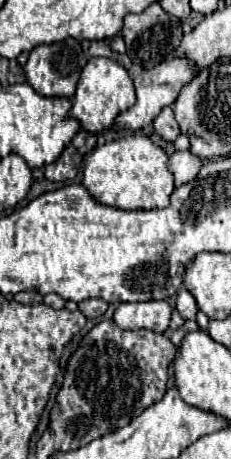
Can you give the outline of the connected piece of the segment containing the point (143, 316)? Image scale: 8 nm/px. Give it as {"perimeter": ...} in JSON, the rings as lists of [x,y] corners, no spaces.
{"perimeter":[[[146,301],[146,303],[120,303],[114,311],[114,323],[120,329],[150,329],[164,333],[170,323],[170,305],[166,301]]]}

